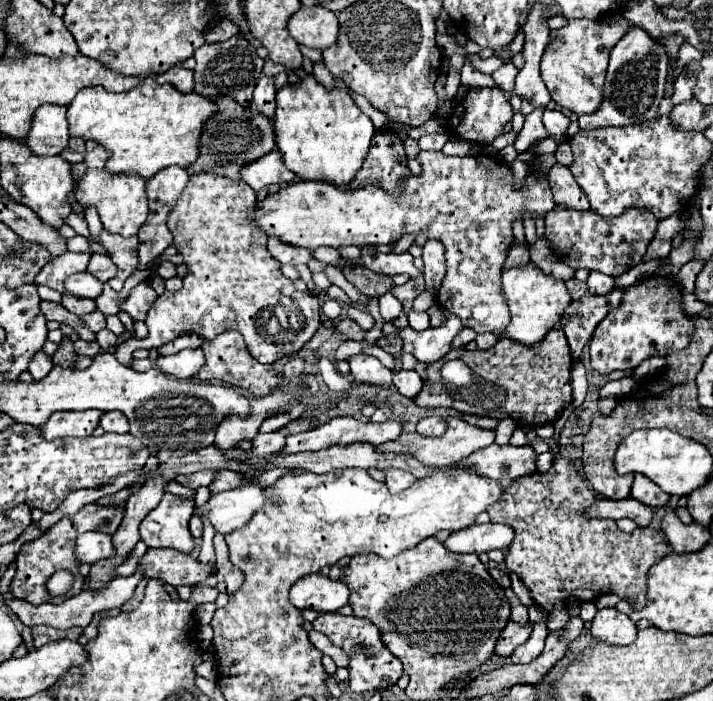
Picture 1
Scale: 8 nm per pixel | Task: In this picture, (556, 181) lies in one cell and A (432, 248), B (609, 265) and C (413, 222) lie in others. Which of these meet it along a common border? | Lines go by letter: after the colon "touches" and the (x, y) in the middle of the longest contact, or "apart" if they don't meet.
A: apart
B: touches (572, 207)
C: touches (551, 190)

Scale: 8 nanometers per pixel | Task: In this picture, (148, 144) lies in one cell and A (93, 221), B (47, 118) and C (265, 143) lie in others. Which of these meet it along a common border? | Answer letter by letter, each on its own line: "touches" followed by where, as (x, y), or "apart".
A: apart
B: touches (67, 121)
C: touches (202, 131)

